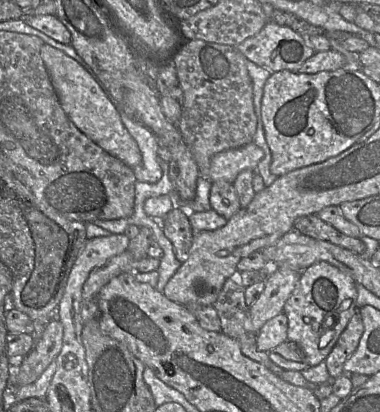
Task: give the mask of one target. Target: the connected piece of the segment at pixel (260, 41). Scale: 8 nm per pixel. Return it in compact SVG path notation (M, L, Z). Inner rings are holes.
M268 21L264 28L255 36L247 38L237 49L251 62L269 70L271 73L288 70L297 72L307 59L316 54L306 39L291 28Z

